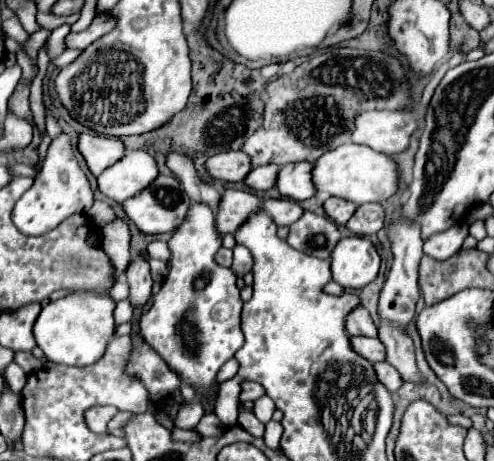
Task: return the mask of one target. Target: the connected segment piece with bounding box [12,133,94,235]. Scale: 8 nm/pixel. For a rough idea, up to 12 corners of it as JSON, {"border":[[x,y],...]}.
{"border":[[60,133],[12,221],[42,235],[94,203]]}

